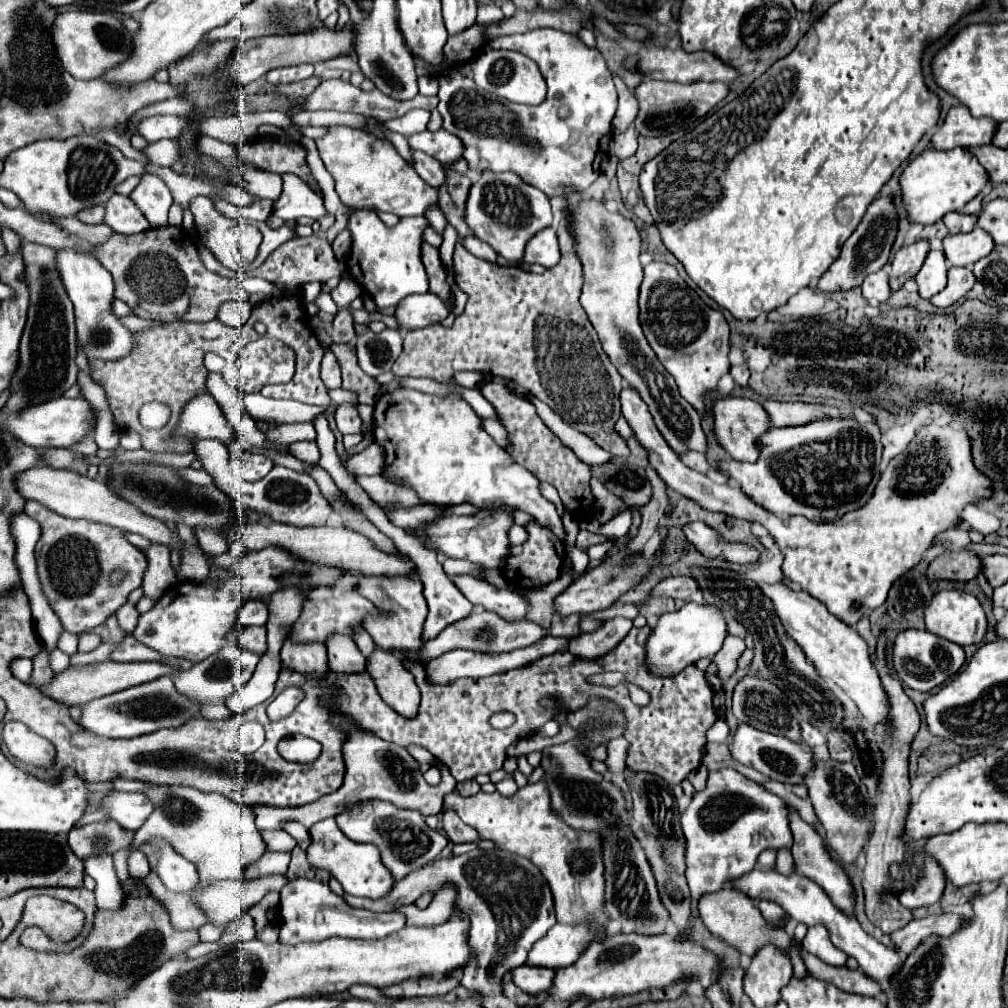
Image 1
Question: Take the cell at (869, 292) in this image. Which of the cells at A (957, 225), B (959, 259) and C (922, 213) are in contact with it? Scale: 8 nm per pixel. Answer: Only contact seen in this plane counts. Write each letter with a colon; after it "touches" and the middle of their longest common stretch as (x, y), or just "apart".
A: apart
B: apart
C: apart

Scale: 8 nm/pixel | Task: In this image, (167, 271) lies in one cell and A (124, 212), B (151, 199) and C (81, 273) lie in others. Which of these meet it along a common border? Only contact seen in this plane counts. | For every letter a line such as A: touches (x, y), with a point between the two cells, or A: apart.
A: touches (132, 234)
B: touches (156, 226)
C: touches (108, 271)

